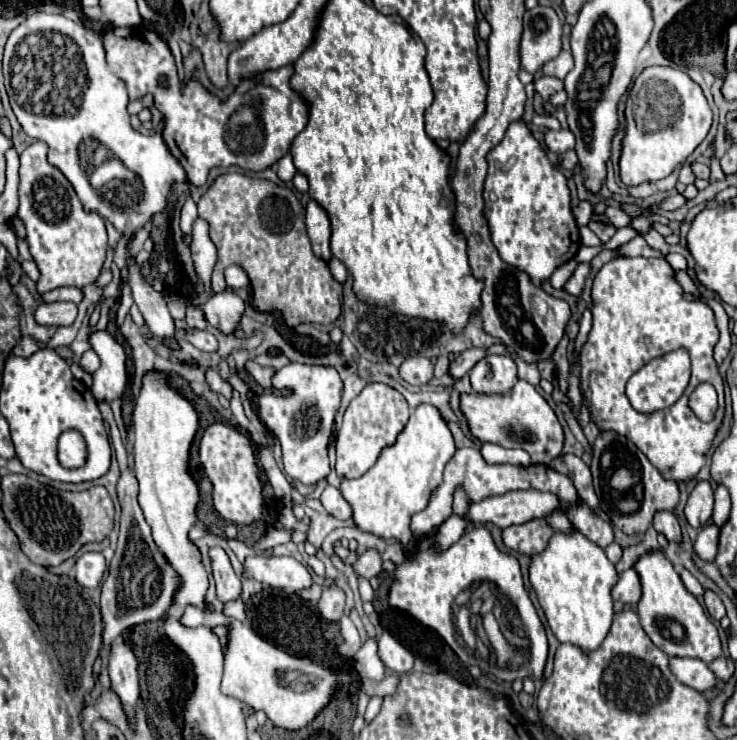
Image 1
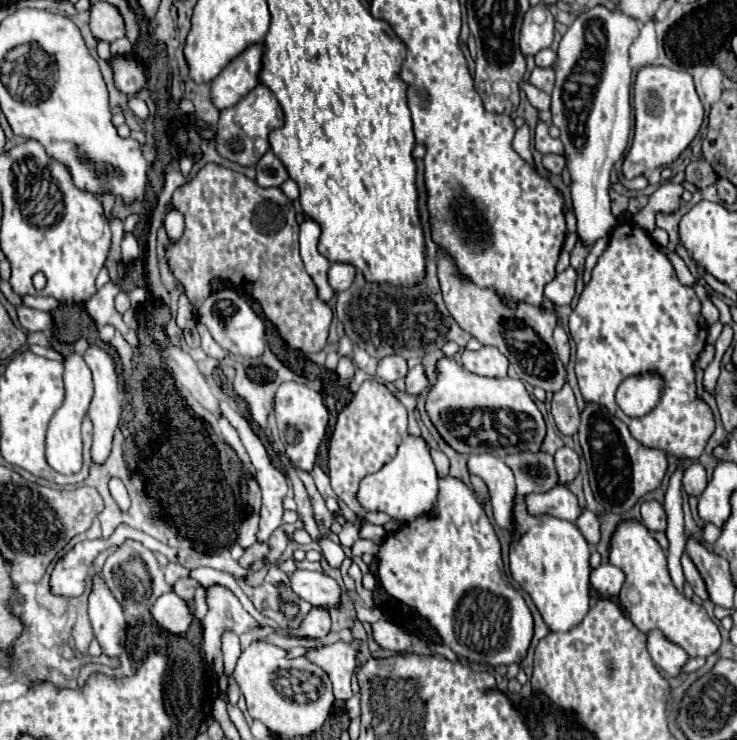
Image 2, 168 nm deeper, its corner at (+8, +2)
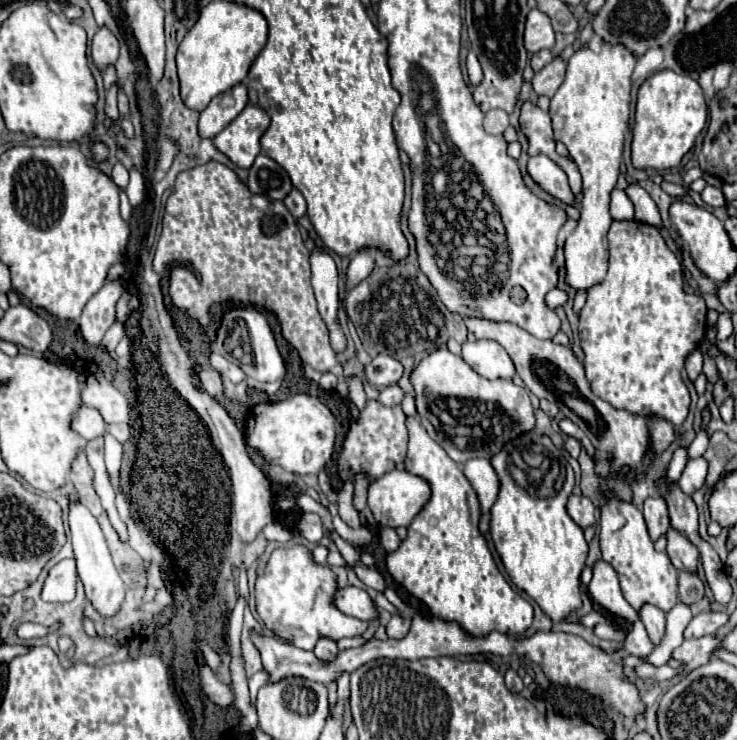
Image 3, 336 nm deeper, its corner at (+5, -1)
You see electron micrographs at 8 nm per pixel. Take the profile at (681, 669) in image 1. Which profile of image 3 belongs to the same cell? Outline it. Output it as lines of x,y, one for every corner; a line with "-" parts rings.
643,604
643,606
639,608
639,618
641,618
641,622
645,624
651,640
653,640
655,644
659,644
661,638
663,638
663,634
665,634
665,612
659,610
659,608
653,606
653,604

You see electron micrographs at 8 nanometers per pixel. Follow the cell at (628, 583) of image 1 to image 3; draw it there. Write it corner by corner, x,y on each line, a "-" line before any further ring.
597,560
593,564
593,578
587,590
589,590
589,596
597,604
601,604
605,610
609,610
613,616
619,616
628,622
635,622
639,619
633,606
623,598
618,574
607,562

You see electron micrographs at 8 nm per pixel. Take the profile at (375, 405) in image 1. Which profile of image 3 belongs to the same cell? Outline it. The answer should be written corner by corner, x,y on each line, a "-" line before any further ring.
377,400
367,402
367,408
361,412
359,424
351,424
351,430
345,438
343,450
339,454
339,474
341,478
355,476
357,472
369,472
371,480
383,476
389,470
395,470
403,464
407,454
407,426
405,426
405,412
401,406
385,408

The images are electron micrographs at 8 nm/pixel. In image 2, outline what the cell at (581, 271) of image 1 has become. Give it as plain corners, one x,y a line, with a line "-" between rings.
568,267
566,271
558,273
546,287
544,287
544,297
550,299
554,305
570,305
574,297
574,287
576,287
578,273
574,267

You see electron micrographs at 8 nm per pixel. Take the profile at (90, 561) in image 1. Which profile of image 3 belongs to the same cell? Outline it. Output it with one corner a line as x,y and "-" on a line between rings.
61,560
57,566
49,570
49,576
43,584
41,598
45,602
71,602
75,598
75,582
77,570
75,560

